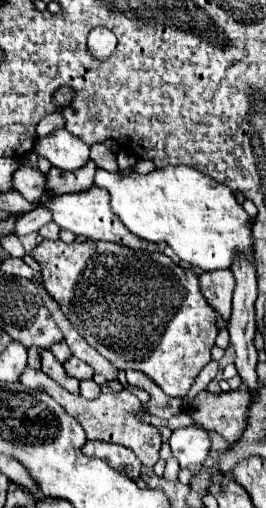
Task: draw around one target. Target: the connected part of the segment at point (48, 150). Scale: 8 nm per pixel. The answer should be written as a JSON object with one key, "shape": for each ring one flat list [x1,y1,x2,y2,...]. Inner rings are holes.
{"shape":[[57,129,35,143,35,153,63,171,79,169,89,161,89,147,67,129]]}

